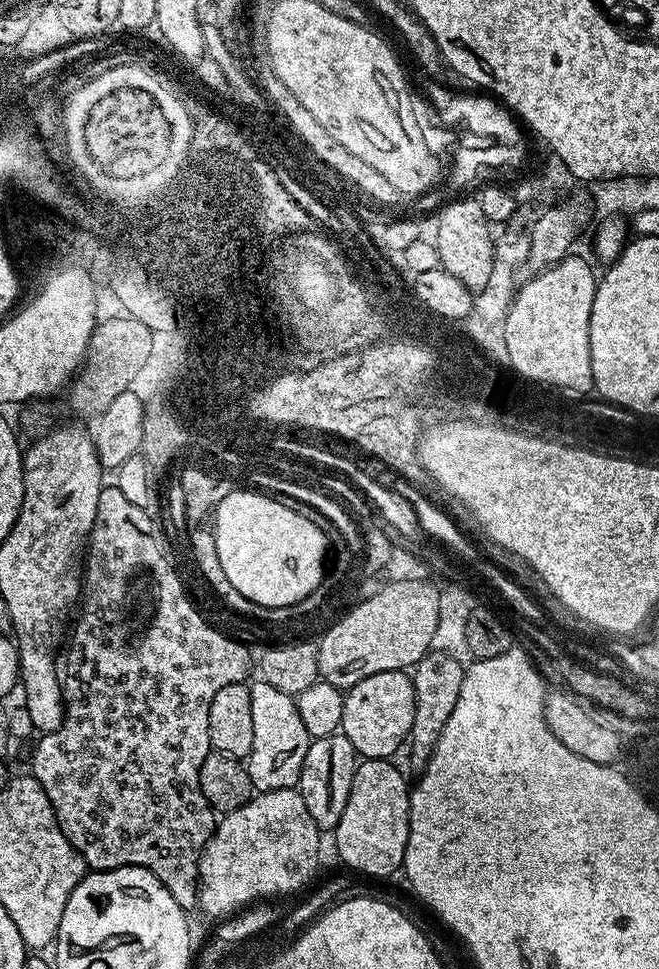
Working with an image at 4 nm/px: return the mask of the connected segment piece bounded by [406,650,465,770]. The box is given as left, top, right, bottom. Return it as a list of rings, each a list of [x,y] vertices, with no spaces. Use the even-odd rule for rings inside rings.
[[[429,651],[423,656],[411,673],[414,686],[414,722],[412,732],[406,741],[406,752],[412,755],[412,764],[416,770],[428,765],[428,759],[436,748],[438,738],[450,722],[450,714],[454,714],[454,706],[458,703],[458,694],[462,690],[465,665],[456,660],[449,652]]]

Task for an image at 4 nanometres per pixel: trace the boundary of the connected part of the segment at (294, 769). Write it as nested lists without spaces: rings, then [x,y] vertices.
[[[257,679],[255,683],[250,687],[250,719],[254,722],[254,746],[246,757],[250,782],[257,793],[296,788],[300,783],[302,762],[306,762],[306,750],[310,743],[308,731],[306,726],[302,726],[302,718],[298,715],[298,706],[294,697],[290,694],[282,694],[282,690],[270,686],[265,680]]]

